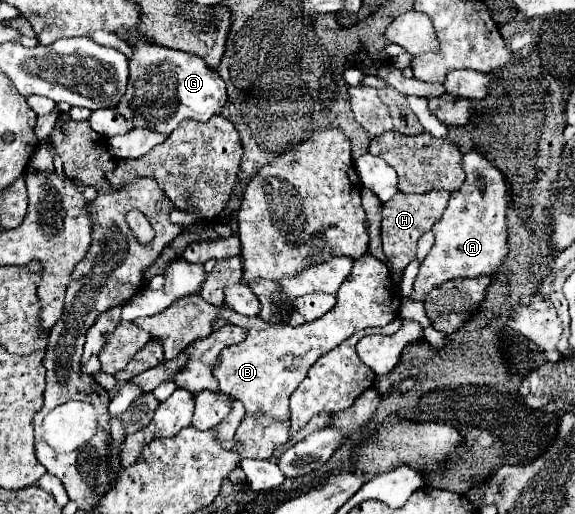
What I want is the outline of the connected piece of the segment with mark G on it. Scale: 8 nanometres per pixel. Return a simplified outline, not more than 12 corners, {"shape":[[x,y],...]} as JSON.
{"shape":[[136,43],[118,113],[170,135],[226,87],[204,59]]}

